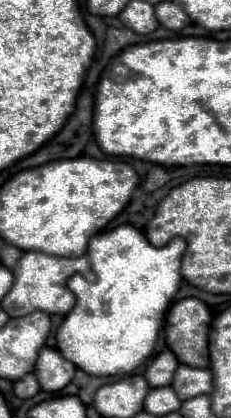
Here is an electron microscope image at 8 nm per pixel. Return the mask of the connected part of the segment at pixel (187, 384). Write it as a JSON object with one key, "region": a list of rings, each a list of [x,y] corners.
{"region":[[[180,365],[178,371],[174,373],[172,387],[180,401],[192,399],[196,395],[212,393],[212,373],[210,369],[194,369],[188,365]]]}

